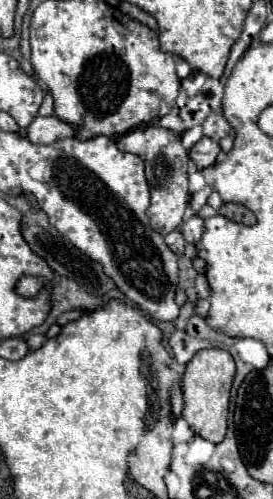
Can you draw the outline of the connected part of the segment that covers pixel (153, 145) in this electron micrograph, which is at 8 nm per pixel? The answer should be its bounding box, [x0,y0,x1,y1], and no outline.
[117,126,189,236]

